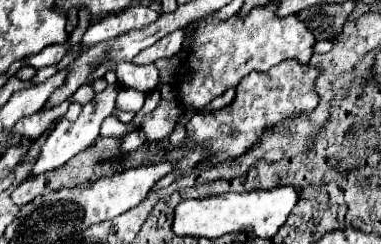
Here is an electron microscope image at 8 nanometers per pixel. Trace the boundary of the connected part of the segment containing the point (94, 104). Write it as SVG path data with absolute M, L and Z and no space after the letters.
M109 85L105 91L97 93L91 103L87 103L87 105L83 107L83 111L81 111L81 115L79 115L77 121L73 121L73 123L69 123L69 121L59 121L57 127L49 133L47 141L43 143L43 147L41 147L41 151L39 151L39 157L37 157L37 161L35 161L33 169L31 169L29 179L37 177L37 175L41 175L41 173L53 171L53 169L57 169L57 167L63 167L73 155L77 155L77 153L89 149L89 147L95 143L97 135L99 135L99 127L101 127L103 119L111 115L111 111L113 111L113 107L115 107L115 97L117 97L117 93L119 93L119 87L111 87L111 85Z

